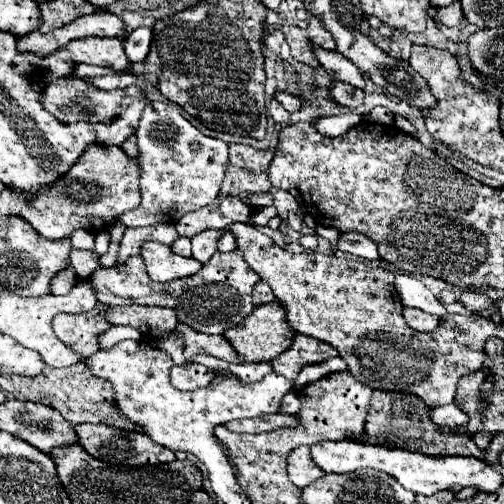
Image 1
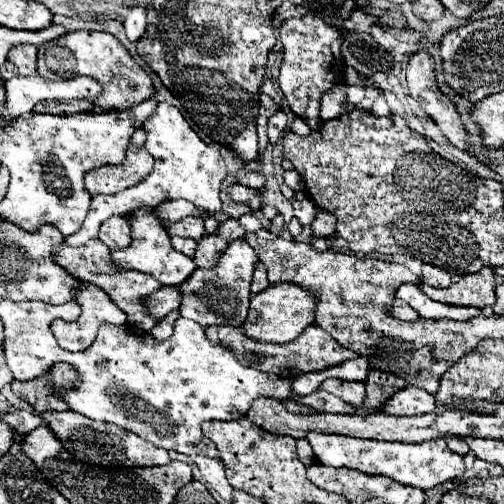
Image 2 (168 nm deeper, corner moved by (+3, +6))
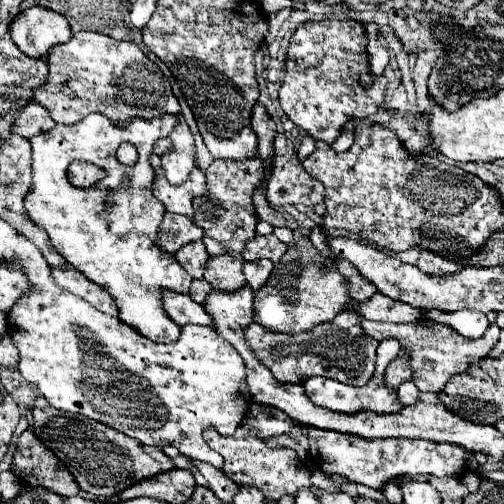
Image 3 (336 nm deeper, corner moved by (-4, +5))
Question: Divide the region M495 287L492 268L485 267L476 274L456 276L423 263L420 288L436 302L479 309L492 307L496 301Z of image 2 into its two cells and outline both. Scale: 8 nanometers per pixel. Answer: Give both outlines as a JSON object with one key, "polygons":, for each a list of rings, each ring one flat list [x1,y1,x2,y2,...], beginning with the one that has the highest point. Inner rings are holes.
{"polygons":[[[423,263,422,283,434,288,447,288,451,285,452,274,440,270,437,266]],[[485,267,476,274,466,274,466,276,452,275,451,285,447,288,434,288,428,284,420,283,420,288,432,300,455,306,474,306,479,309,485,306,494,306,496,301,494,269]]]}

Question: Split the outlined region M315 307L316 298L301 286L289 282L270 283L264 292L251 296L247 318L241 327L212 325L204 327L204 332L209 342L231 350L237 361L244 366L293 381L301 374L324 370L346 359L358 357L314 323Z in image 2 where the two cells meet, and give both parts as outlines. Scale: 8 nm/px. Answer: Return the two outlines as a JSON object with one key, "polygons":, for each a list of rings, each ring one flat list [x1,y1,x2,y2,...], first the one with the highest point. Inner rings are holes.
{"polygons":[[[289,282,270,283,264,292,251,296,250,308,247,318,241,324,241,331,244,331,245,337,258,342,278,345,292,342,303,333,305,328,314,323,315,307,316,298,301,286]],[[311,323,308,328,303,330,298,338,285,344,272,344,268,342,254,341,252,338,245,337,241,327,227,325,212,325,204,327,206,338,209,342,224,346,231,350,237,361,244,366,250,366,257,370,262,370,270,374,281,375,282,378,290,378,292,381,301,374,306,374,314,370,324,370,330,366,341,364,346,359,358,357,351,350,346,350,334,341,331,334,325,333,325,330,319,328,315,323]]]}

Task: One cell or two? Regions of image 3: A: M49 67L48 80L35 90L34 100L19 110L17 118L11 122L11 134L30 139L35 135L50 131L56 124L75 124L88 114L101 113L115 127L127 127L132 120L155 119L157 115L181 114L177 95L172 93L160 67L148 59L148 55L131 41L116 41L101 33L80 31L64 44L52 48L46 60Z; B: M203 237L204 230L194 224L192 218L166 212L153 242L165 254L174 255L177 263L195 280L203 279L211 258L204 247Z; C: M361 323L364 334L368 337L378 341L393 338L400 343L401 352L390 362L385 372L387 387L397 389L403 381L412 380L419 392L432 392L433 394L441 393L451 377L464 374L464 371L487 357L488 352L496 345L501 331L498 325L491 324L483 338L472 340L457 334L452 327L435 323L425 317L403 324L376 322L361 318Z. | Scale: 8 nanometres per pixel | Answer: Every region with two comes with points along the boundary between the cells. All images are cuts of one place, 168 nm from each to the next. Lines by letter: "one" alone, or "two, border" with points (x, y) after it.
A: two, border (33, 100), (46, 111), (56, 123)
B: two, border (201, 240), (188, 242), (175, 256)
C: two, border (401, 348), (408, 352), (408, 361), (412, 372), (410, 374), (411, 379)

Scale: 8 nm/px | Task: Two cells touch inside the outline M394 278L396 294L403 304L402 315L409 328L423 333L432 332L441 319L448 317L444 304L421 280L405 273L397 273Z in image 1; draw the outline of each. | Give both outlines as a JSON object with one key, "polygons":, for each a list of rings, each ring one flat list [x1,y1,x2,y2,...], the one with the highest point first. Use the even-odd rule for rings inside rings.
{"polygons":[[[397,273,394,278,394,288,403,307,418,308,441,319,448,317,444,304,440,303,421,280,405,273]],[[403,307,402,315,409,328,423,333,432,332,441,321,441,318,436,315,432,316,428,312,412,307]]]}

